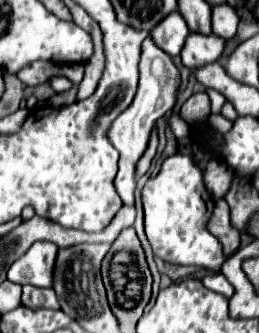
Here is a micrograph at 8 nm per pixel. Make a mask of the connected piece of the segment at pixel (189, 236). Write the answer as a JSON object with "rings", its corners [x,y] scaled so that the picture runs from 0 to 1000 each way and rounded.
{"rings":[[[699,456],[653,468],[629,486],[614,523],[598,535],[575,535],[568,553],[552,559],[544,601],[560,631],[560,703],[583,727],[598,769],[660,793],[776,799],[776,805],[822,811],[776,847],[807,871],[892,895],[900,859],[869,841],[861,823],[846,823],[846,805],[869,781],[861,745],[830,721],[830,709],[799,691],[799,667],[822,631],[822,601],[784,553],[776,498],[737,468]]]}

